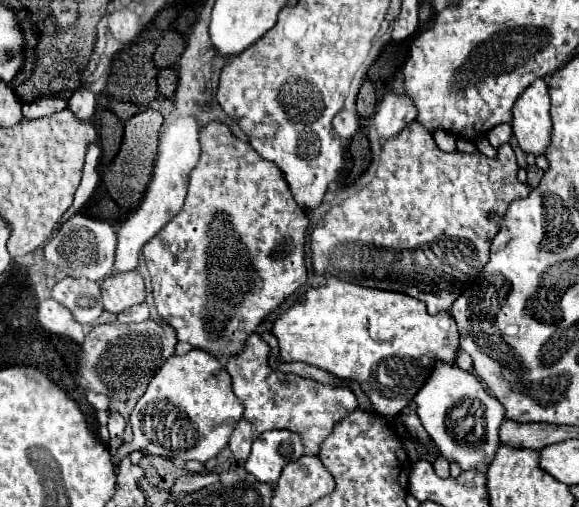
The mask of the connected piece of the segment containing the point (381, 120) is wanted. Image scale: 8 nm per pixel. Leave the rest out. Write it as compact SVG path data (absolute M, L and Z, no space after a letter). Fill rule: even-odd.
M385 95L381 101L377 113L375 113L375 127L377 135L387 141L395 135L399 135L413 119L417 117L417 111L413 103L405 99L405 95Z

